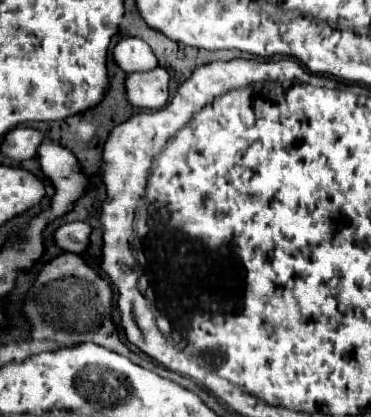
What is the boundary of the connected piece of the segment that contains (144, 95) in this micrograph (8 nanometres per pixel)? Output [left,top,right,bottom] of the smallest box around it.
[126,68,170,110]

